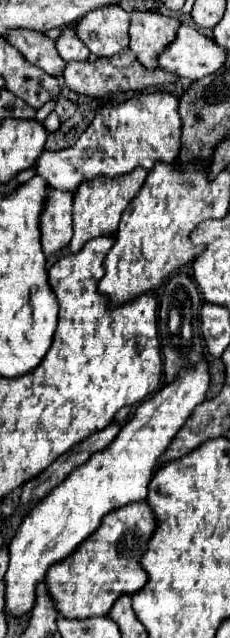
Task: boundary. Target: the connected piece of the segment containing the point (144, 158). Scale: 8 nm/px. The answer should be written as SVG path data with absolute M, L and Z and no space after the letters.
M168 92L140 94L118 106L102 108L92 124L82 132L72 148L58 152L44 152L38 158L38 174L42 174L50 188L62 192L76 192L82 182L94 178L118 178L134 168L150 172L156 162L172 164L180 154L182 118L178 114L178 100Z

